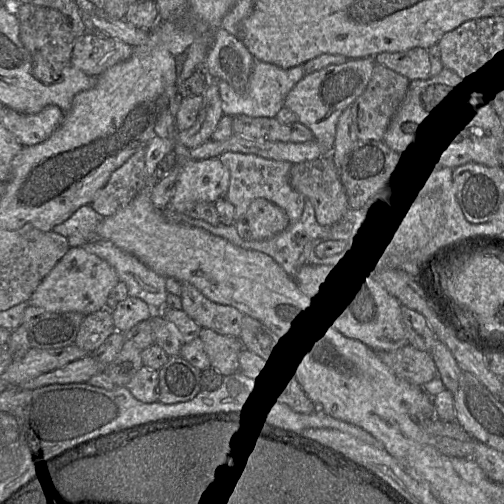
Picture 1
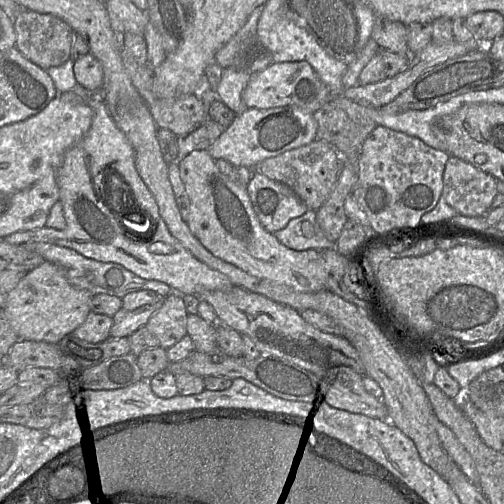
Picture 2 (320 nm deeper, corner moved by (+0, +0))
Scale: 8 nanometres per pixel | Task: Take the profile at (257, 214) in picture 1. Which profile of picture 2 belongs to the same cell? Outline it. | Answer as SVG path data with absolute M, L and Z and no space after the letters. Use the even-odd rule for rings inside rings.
M255 172L247 192L263 228L271 233L283 229L290 220L302 216L307 205L286 184Z

